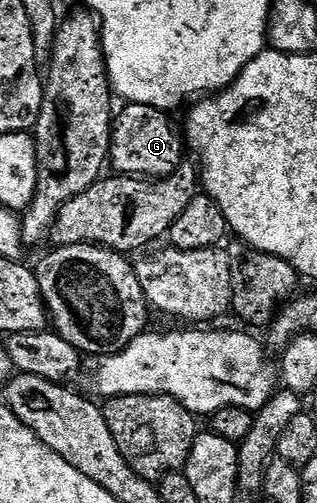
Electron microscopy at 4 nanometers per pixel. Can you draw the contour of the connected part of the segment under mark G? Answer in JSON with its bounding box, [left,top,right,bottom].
[110,102,185,180]

